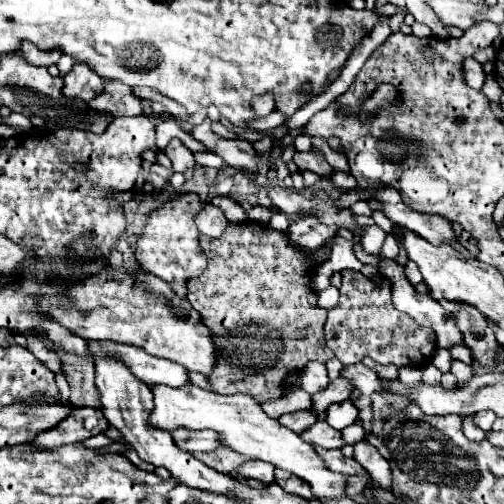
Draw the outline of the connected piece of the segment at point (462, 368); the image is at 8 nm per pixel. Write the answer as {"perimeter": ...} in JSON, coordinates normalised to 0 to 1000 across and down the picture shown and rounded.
{"perimeter":[[[899,712],[895,738],[907,748],[913,764],[927,760],[938,748],[937,728],[905,712]]]}

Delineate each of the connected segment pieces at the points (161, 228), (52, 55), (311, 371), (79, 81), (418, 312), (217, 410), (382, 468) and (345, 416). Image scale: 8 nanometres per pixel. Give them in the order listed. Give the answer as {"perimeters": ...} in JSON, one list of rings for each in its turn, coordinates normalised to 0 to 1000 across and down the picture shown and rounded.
{"perimeters":[[[[391,383],[347,387],[335,403],[300,419],[284,462],[272,474],[268,506],[280,522],[280,534],[327,554],[355,589],[371,585],[371,558],[411,530],[411,510],[395,490],[395,454],[387,450],[387,427],[395,415],[399,395]]],[[[58,81],[46,85],[42,93],[46,109],[50,109],[50,121],[62,125],[62,129],[77,129],[77,133],[97,133],[97,129],[109,129],[117,121],[117,113],[125,105],[117,105],[117,97],[97,97],[97,101],[81,101],[73,97],[69,89],[62,89]]],[[[621,716],[617,724],[605,728],[605,736],[597,736],[597,772],[605,772],[609,780],[629,780],[649,764],[653,748],[649,748],[649,728],[641,720]]],[[[149,125],[145,137],[129,149],[125,188],[177,204],[204,181],[204,169],[208,161],[173,125]]],[[[756,514],[752,538],[780,558],[780,605],[823,633],[831,645],[855,649],[867,665],[871,688],[895,692],[899,685],[919,685],[919,669],[903,645],[899,625],[887,621],[855,585],[827,581],[808,558],[796,526],[772,514]]],[[[308,764],[300,768],[300,776],[308,784],[308,812],[300,819],[300,839],[308,847],[327,855],[343,855],[351,847],[419,851],[435,863],[435,879],[442,887],[454,887],[494,911],[534,915],[546,927],[605,950],[617,962],[629,990],[685,986],[685,946],[677,938],[653,935],[641,911],[629,903],[629,895],[617,883],[609,883],[589,859],[554,843],[550,831],[538,831],[498,784],[486,784],[486,780],[435,784],[411,772],[399,772],[391,764],[363,764],[363,772]]],[[[728,875],[700,879],[700,911],[708,919],[716,919],[728,931],[728,938],[736,938],[736,946],[752,962],[776,966],[776,931],[772,931],[772,919],[748,899],[748,891],[740,883],[732,883]]],[[[681,796],[649,812],[649,839],[669,855],[681,855],[688,843],[700,843],[708,835],[708,823],[708,808],[696,796]]]]}

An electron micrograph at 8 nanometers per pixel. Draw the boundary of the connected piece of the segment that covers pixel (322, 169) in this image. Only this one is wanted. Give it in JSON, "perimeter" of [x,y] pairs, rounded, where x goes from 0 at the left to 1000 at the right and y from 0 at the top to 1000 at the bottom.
{"perimeter":[[[617,292],[617,300],[585,300],[585,323],[593,339],[621,339],[637,351],[661,347],[661,331],[645,319],[637,296],[629,292]]]}

